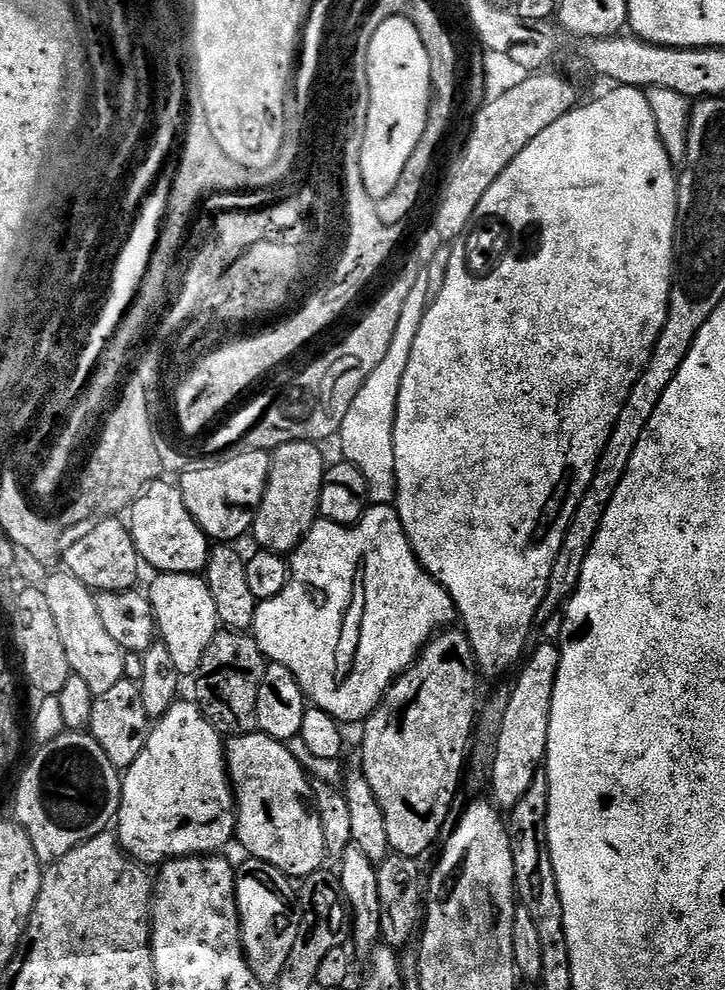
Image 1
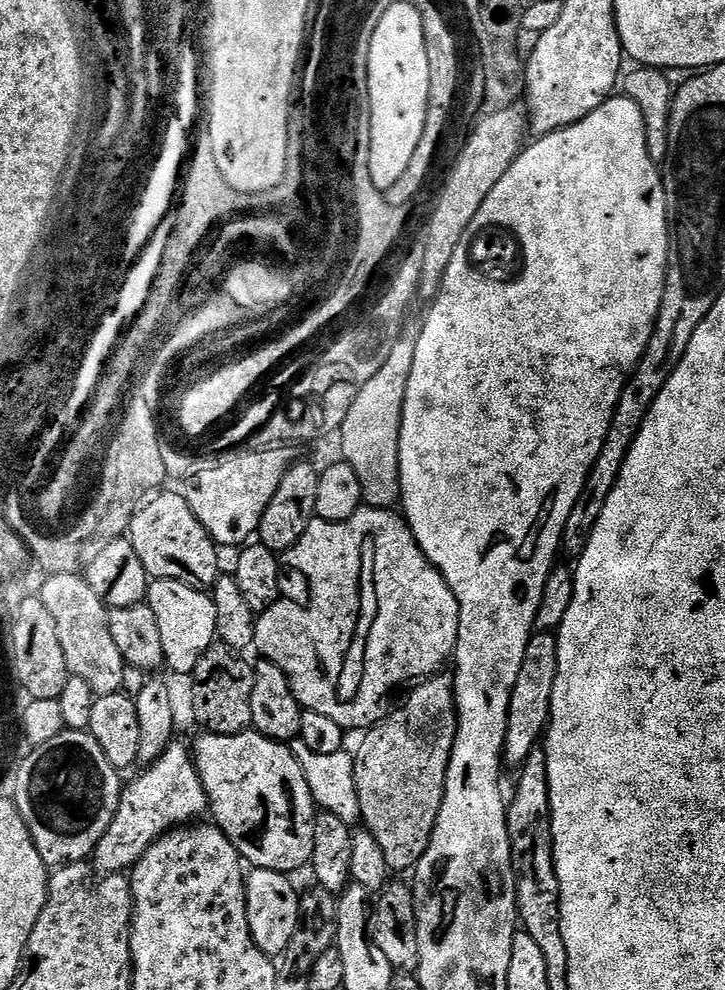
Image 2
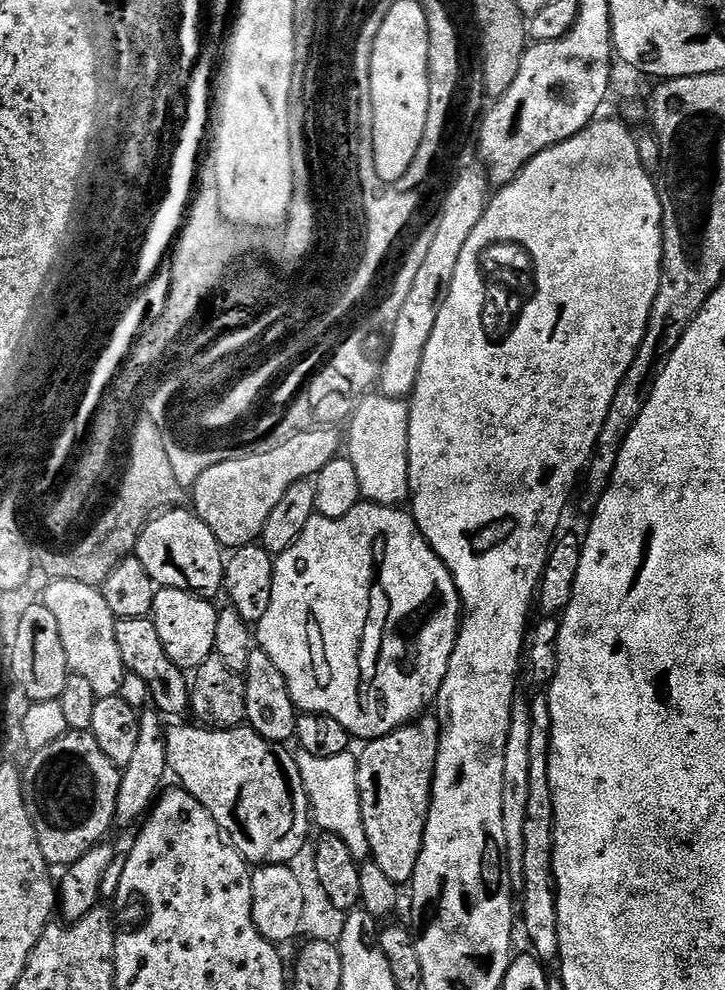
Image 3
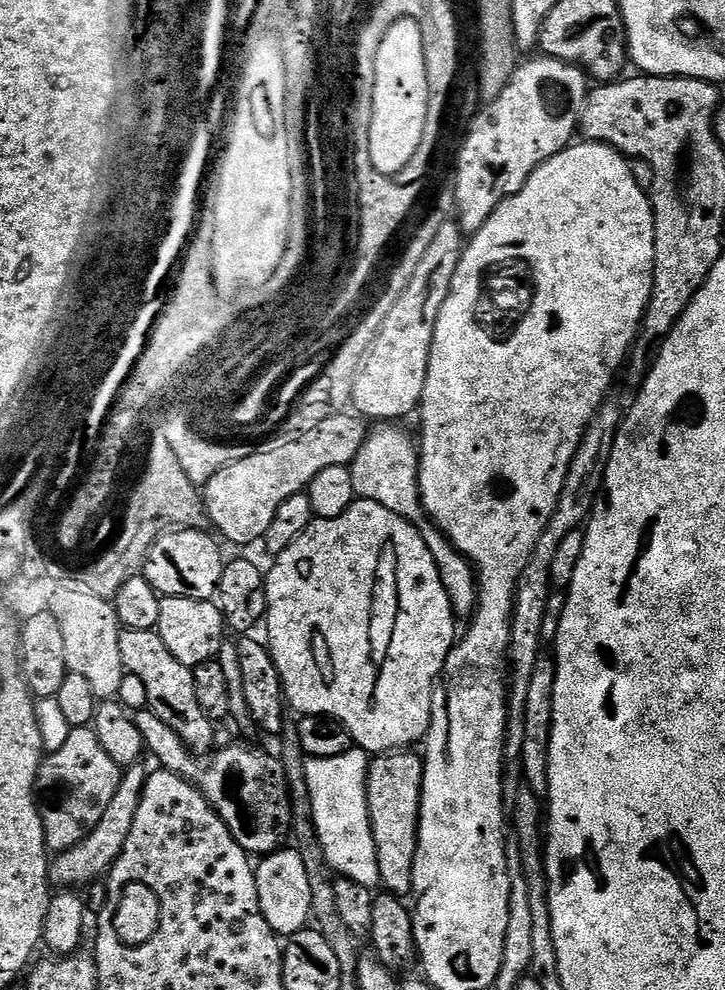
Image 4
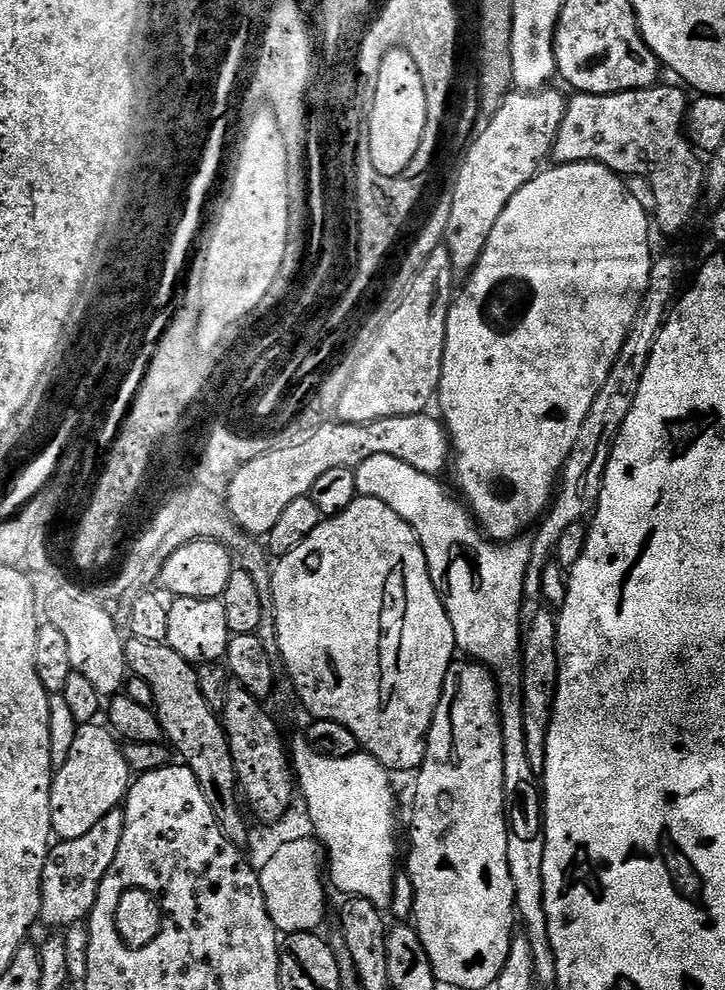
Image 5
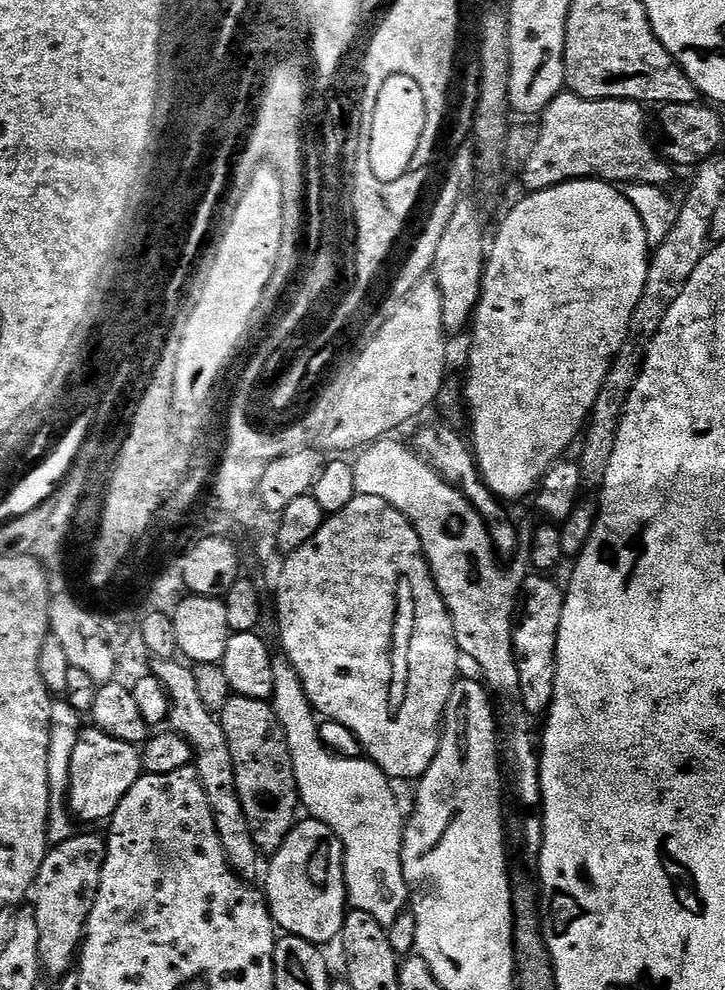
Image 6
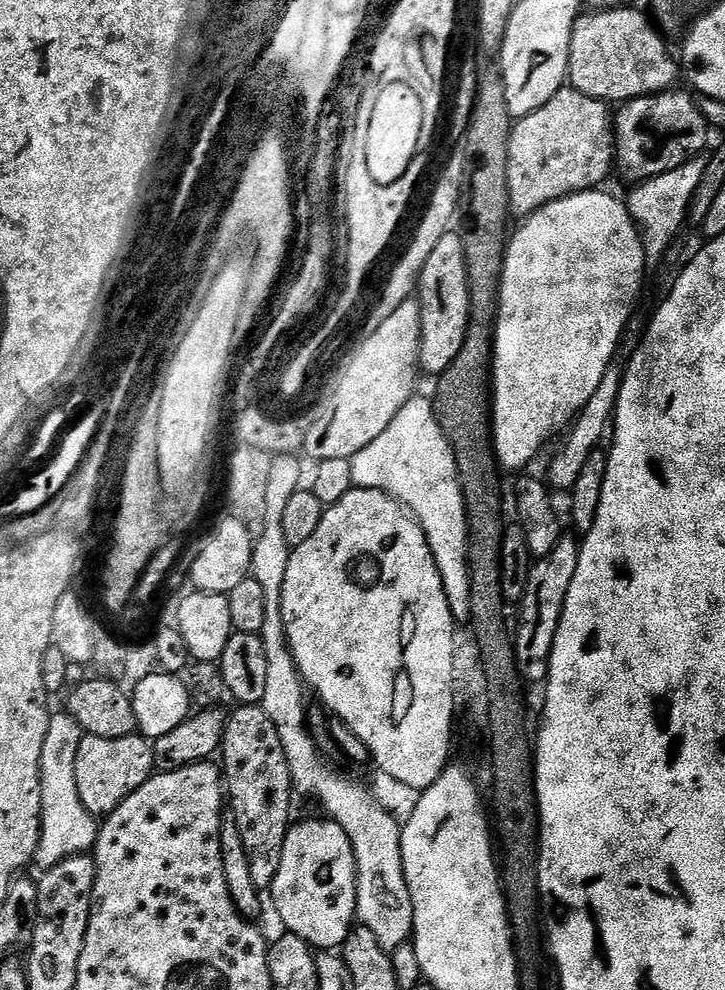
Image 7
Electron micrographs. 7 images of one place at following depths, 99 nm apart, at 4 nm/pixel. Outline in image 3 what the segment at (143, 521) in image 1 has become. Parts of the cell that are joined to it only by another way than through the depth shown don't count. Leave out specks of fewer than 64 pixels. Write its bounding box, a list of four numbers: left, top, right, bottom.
[134,506,225,598]

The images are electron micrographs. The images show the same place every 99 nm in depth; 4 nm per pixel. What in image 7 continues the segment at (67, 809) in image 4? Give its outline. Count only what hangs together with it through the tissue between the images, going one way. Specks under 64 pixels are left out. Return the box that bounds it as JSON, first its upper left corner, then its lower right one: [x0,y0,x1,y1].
[74,734,152,818]

